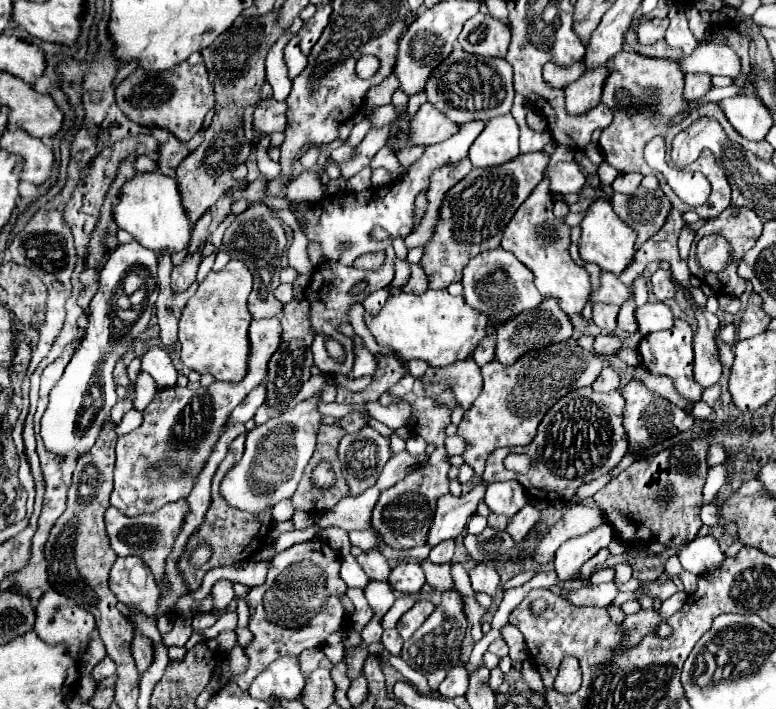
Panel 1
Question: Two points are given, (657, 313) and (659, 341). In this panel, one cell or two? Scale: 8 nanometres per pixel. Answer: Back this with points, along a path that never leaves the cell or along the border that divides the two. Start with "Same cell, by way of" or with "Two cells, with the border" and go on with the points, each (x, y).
Two cells, with the border (643, 337), (648, 336), (648, 334), (653, 334), (654, 332), (664, 331), (673, 328), (673, 325), (675, 324), (675, 319)

